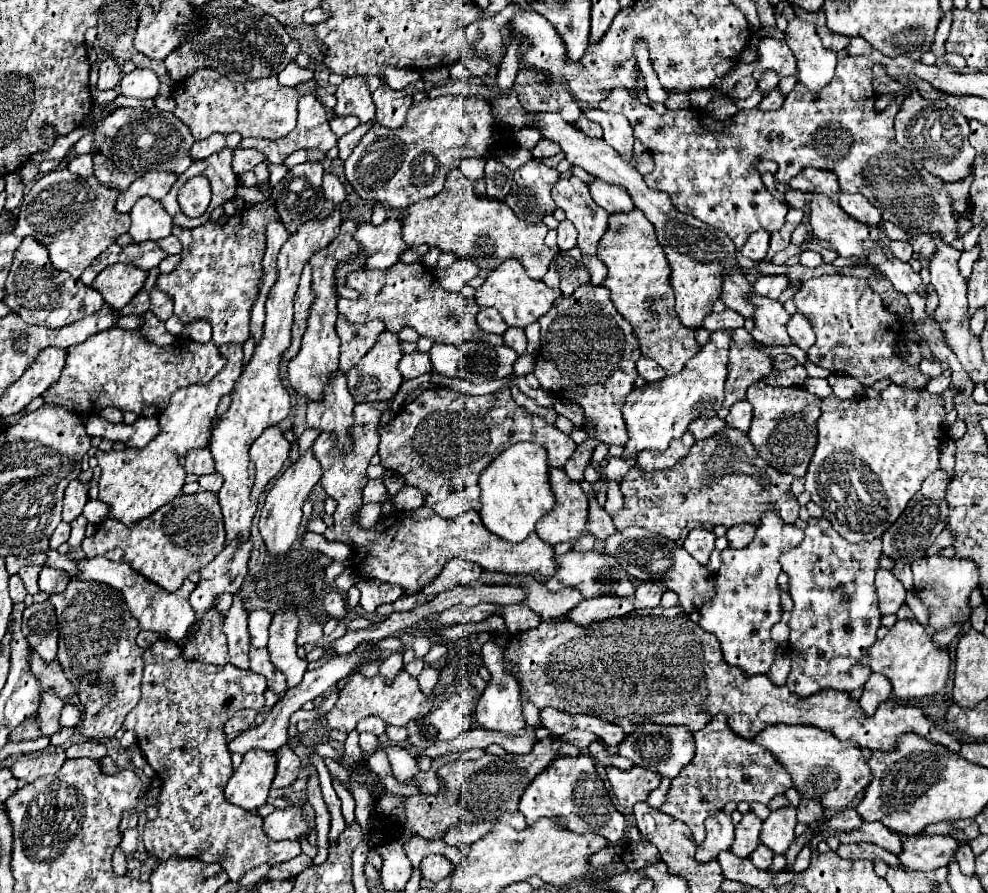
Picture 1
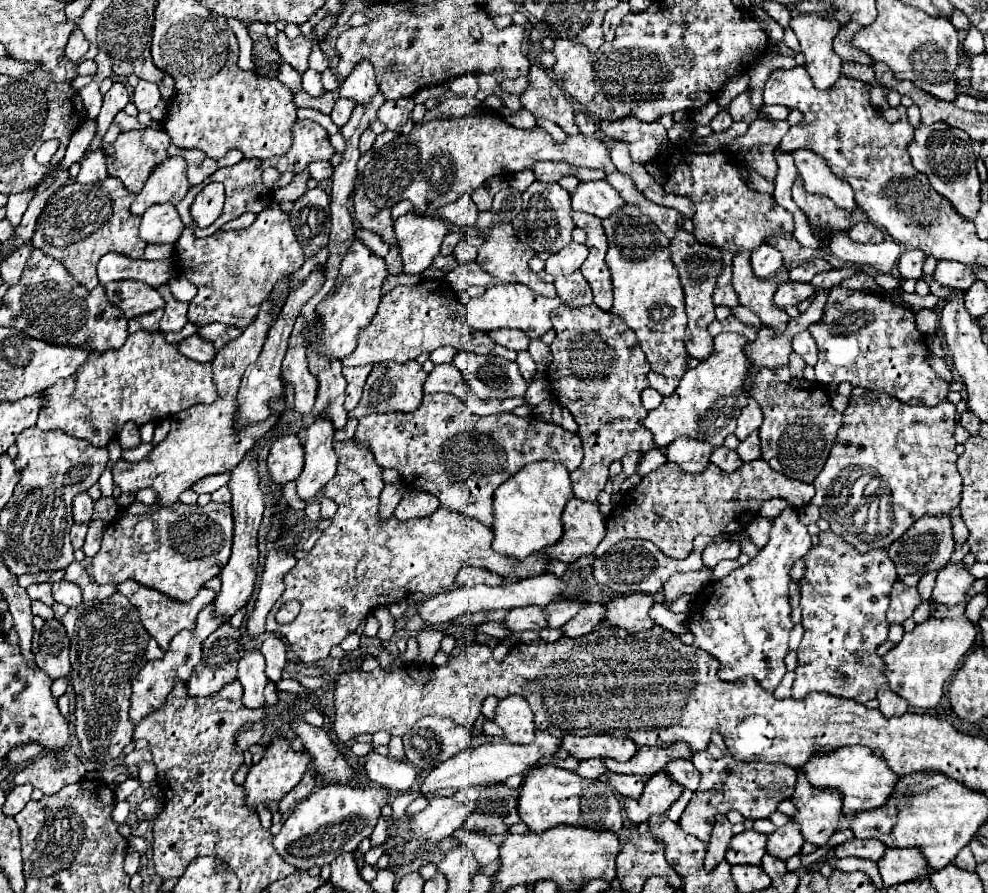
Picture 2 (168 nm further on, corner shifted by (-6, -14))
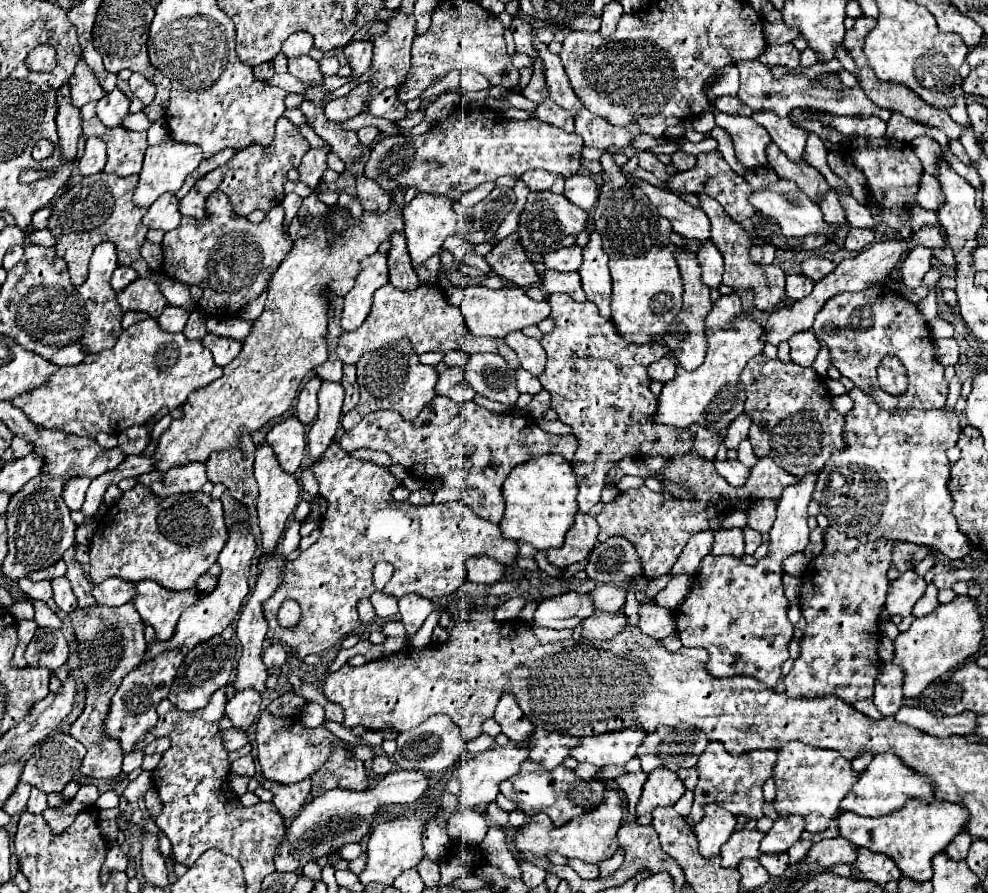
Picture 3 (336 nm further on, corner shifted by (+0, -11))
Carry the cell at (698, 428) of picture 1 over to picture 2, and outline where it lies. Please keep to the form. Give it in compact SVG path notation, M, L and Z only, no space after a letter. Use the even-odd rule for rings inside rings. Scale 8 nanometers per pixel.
M719 446L719 448L715 448L715 452L711 454L711 462L715 464L715 466L719 466L721 470L725 470L725 472L735 472L737 468L741 468L741 458L737 456L737 452L735 450L727 450L725 446Z

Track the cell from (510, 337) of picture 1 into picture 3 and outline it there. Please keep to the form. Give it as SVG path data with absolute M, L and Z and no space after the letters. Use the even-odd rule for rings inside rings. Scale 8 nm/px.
M523 367L515 369L515 379L517 379L517 389L519 389L521 393L535 395L535 393L541 391L541 383L539 383L539 379L533 377L533 375L531 375L527 369L523 369Z

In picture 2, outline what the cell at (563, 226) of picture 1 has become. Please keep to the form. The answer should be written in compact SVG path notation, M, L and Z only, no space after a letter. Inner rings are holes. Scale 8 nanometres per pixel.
M567 244L563 250L559 250L557 254L553 254L547 262L545 262L545 272L553 274L553 276L567 276L575 270L581 268L581 264L587 258L587 246L583 244Z

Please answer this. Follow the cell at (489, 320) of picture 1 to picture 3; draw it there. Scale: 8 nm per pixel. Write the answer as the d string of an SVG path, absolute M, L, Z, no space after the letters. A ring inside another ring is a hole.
M511 331L505 337L505 343L517 353L521 365L529 369L535 377L541 377L545 371L545 349L537 339L525 337L521 331Z

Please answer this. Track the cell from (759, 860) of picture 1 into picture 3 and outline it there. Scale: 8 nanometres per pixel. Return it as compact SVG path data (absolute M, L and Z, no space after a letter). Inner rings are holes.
M777 853L777 855L761 855L759 857L759 863L769 871L769 875L783 875L787 865L789 865L789 859L787 859L787 853Z

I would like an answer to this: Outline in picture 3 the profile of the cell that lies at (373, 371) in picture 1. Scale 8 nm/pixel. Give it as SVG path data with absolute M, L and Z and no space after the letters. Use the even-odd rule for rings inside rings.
M407 341L387 345L387 349L379 349L379 353L367 353L367 357L361 357L357 363L357 383L361 389L361 399L353 411L343 415L343 429L353 429L367 413L379 409L395 409L407 421L413 421L419 411L437 395L435 381L437 371L431 365L423 365L417 353L411 353Z

